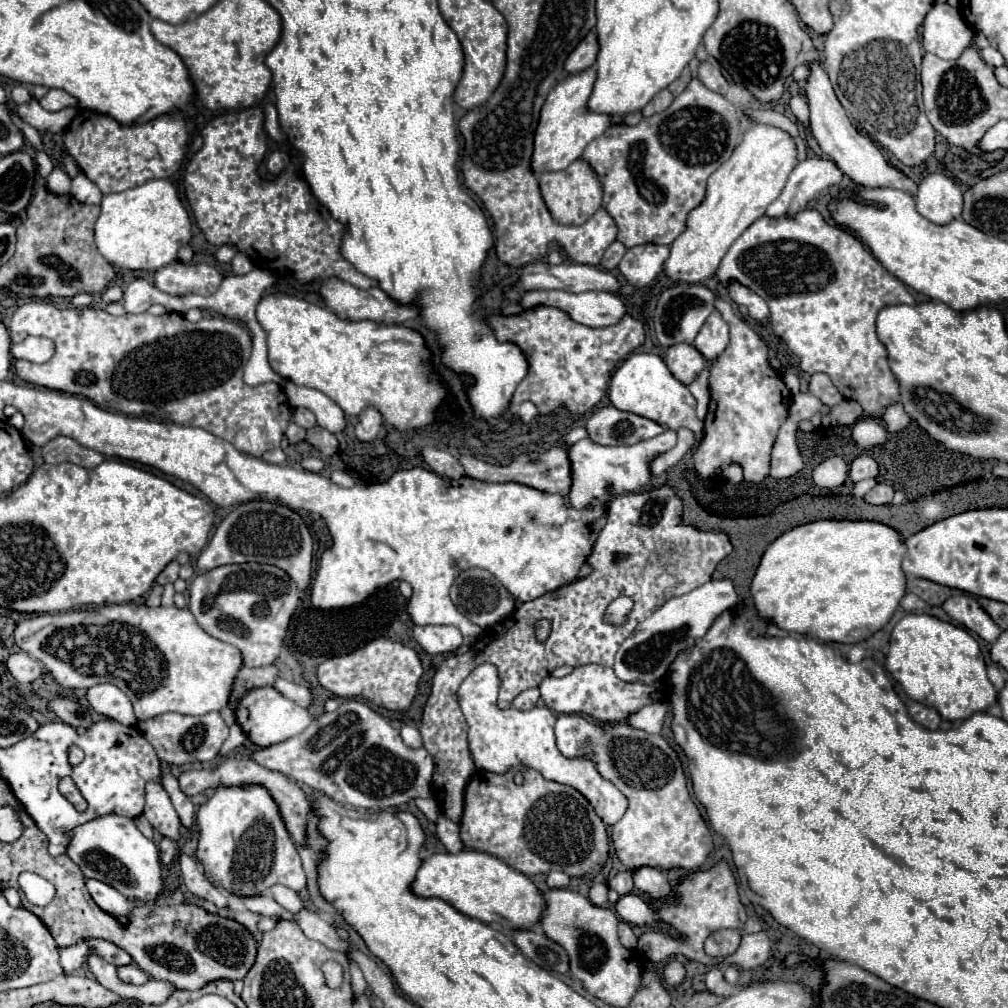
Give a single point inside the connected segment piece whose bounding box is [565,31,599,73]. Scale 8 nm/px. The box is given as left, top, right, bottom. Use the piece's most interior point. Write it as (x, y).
(584, 56)

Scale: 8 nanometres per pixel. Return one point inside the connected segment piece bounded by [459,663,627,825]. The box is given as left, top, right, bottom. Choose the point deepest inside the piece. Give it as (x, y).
(498, 738)

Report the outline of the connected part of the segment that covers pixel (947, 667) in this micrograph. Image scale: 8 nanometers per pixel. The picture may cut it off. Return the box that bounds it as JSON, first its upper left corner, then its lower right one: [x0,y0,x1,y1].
[885,613,997,721]

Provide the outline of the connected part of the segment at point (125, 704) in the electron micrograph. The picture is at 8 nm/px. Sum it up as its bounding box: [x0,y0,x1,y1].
[87,683,137,727]

